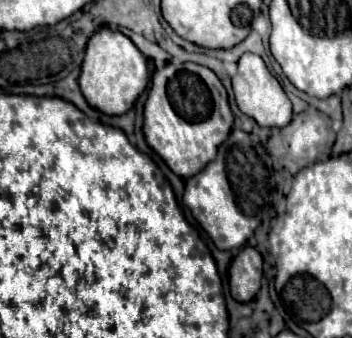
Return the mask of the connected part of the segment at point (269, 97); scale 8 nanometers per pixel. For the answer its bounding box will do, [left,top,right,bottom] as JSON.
[232,53,292,127]

